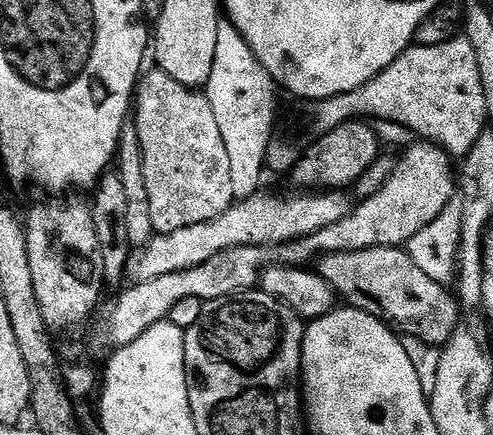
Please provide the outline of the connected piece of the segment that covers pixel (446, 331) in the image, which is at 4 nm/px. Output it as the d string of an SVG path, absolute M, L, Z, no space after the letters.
M402 247L328 252L319 257L317 271L333 286L336 297L344 296L350 307L376 316L403 336L416 336L421 342L442 346L460 327L461 305L456 293L446 284L433 282Z

